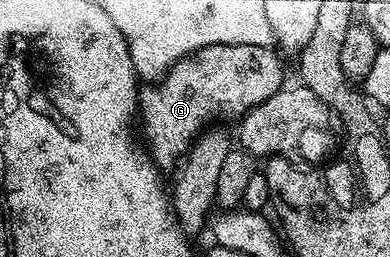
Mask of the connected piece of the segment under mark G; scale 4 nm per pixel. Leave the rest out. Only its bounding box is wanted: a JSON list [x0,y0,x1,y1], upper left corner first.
[140,45,282,169]

